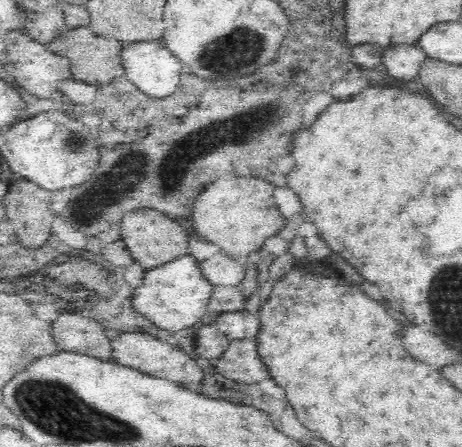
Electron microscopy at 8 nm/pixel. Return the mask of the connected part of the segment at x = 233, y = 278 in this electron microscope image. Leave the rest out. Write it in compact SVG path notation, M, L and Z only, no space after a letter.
M220 249L216 255L199 262L202 273L212 285L236 286L246 275L246 262Z

